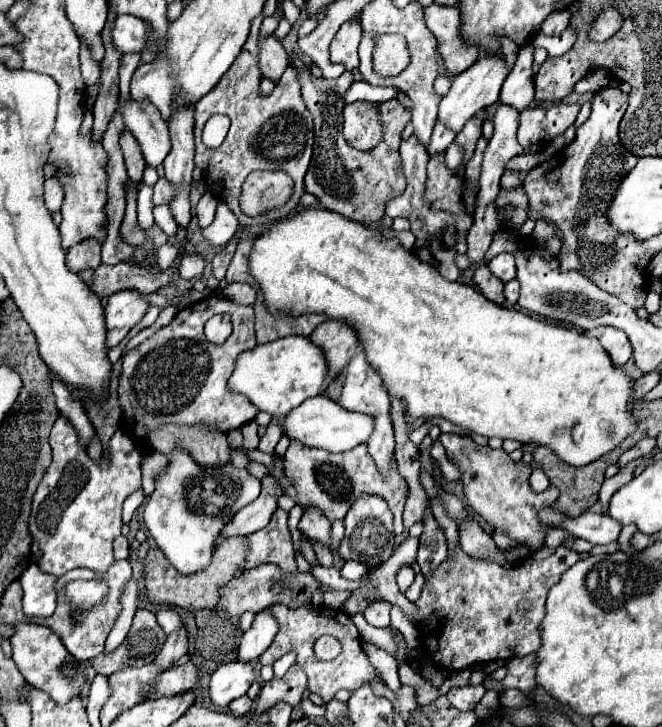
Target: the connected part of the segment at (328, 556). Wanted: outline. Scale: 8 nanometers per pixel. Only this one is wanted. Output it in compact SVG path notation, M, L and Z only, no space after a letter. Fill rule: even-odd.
M310 539L310 543L312 543L312 549L314 549L320 565L322 565L322 567L332 567L332 559L334 559L332 549L330 549L328 545L320 543L320 541L314 541L314 539Z

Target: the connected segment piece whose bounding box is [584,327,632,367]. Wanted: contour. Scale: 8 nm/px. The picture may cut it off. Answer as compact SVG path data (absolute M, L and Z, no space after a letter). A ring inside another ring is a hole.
M596 327L596 329L590 329L590 331L584 331L584 335L596 337L602 343L602 347L610 355L614 367L622 367L632 357L632 345L628 343L628 337L620 329Z

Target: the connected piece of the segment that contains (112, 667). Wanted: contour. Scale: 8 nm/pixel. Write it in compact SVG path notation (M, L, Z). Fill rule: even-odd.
M138 609L126 641L114 653L102 653L92 659L92 665L102 675L112 675L132 665L144 667L156 659L164 641L166 633L156 623L156 615L148 609Z

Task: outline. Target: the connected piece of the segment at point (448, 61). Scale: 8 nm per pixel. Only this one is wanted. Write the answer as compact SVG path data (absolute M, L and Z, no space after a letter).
M432 3L424 7L424 21L438 39L438 53L442 57L442 67L450 75L460 75L462 71L466 71L476 63L480 51L476 47L466 45L458 35L460 27L458 7L444 7Z

